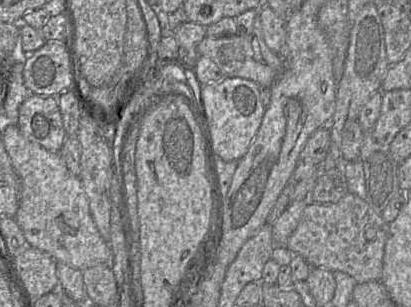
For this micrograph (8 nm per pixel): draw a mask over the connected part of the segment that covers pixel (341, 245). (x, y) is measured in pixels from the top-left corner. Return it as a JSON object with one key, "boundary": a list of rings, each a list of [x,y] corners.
{"boundary":[[[347,192],[335,203],[308,202],[285,245],[276,246],[285,246],[294,255],[303,257],[312,267],[347,273],[357,283],[379,281],[388,225],[365,200]]]}

